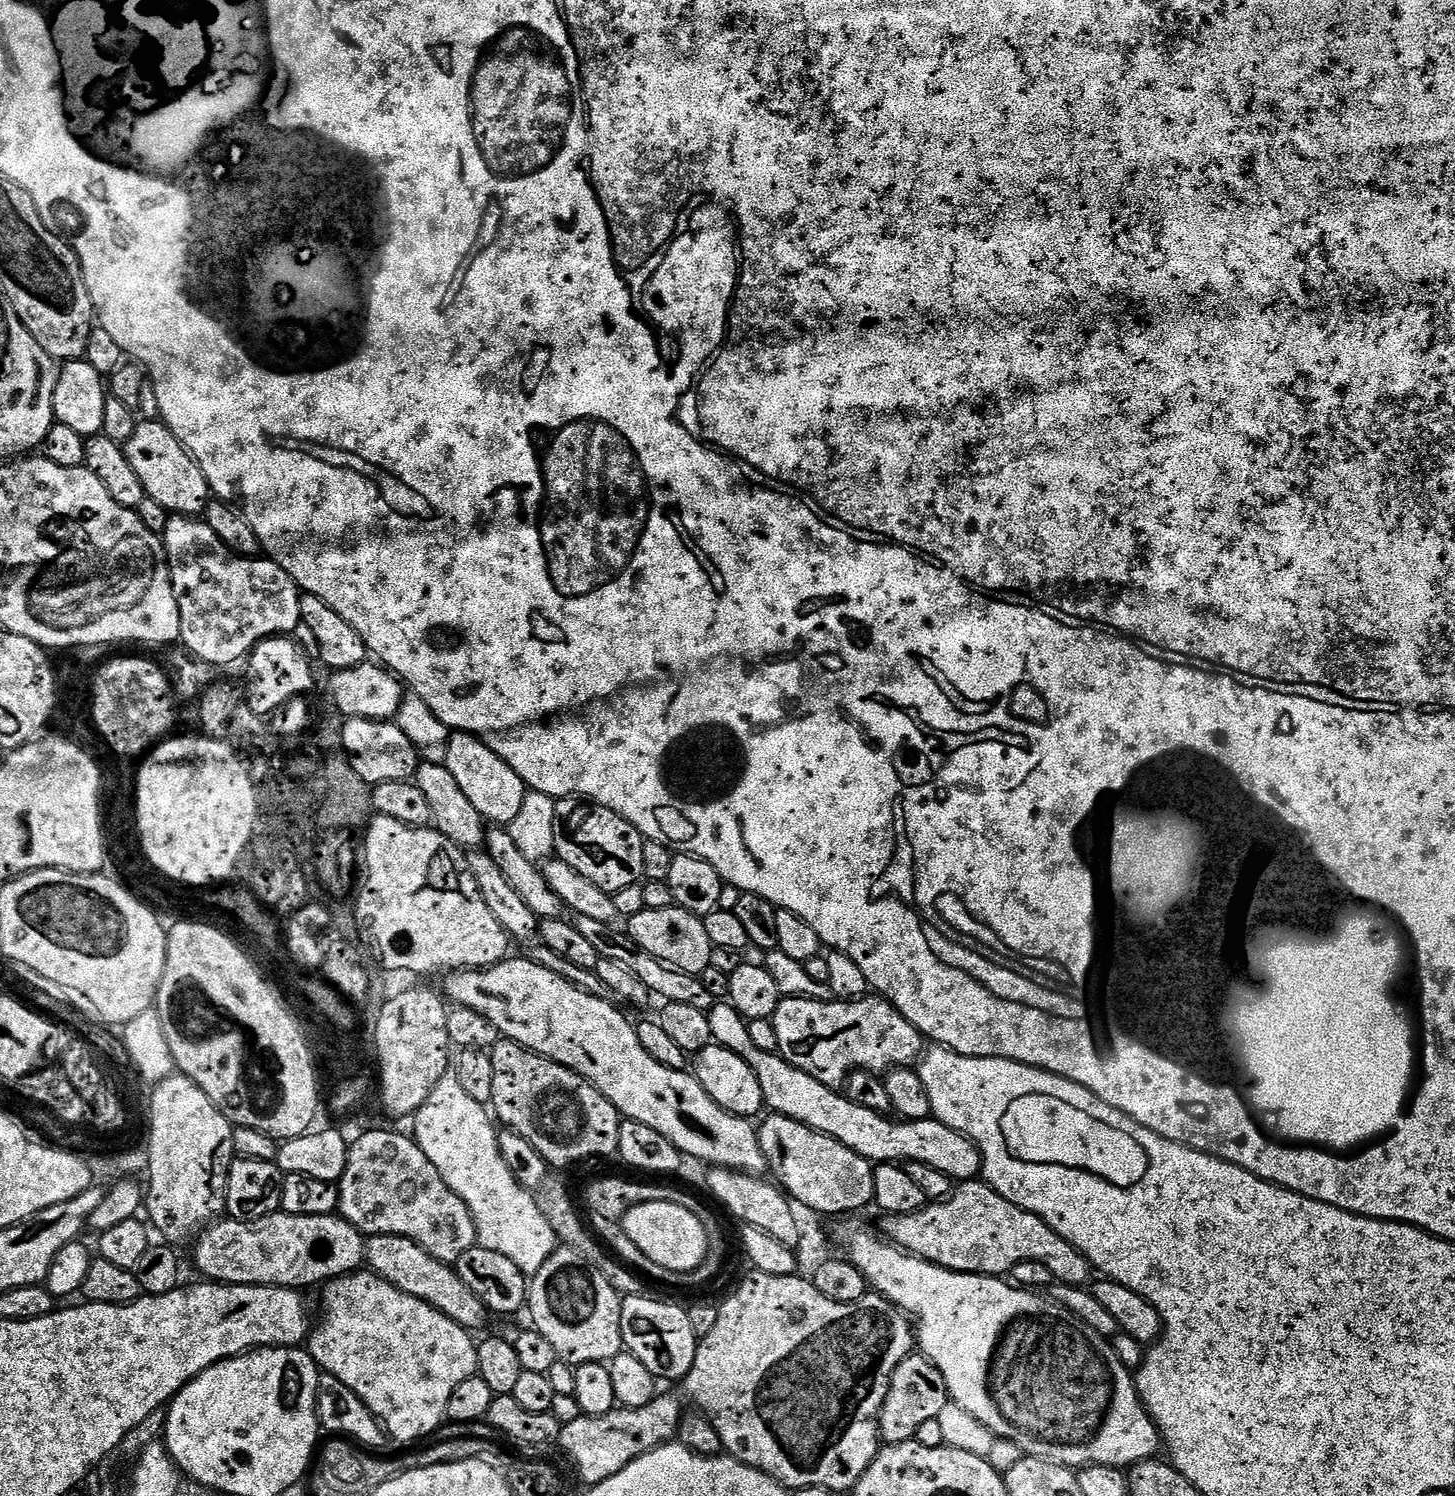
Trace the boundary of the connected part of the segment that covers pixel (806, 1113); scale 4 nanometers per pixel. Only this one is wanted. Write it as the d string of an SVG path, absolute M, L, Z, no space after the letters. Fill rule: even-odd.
M717 1002L710 1011L712 1021L712 1038L715 1043L723 1048L734 1050L734 1054L743 1056L744 1061L754 1070L758 1078L758 1086L762 1086L764 1103L775 1115L789 1116L806 1126L810 1126L819 1132L825 1132L828 1136L833 1136L838 1142L845 1144L850 1150L854 1150L860 1156L873 1162L915 1162L917 1164L929 1164L934 1170L942 1170L953 1182L963 1182L965 1180L975 1180L981 1175L982 1161L980 1159L980 1149L963 1136L961 1132L954 1131L950 1126L946 1126L942 1121L929 1118L926 1120L913 1120L911 1122L898 1122L888 1120L887 1115L880 1115L872 1109L866 1109L861 1105L849 1100L839 1091L827 1088L822 1082L818 1082L810 1074L798 1070L790 1062L786 1062L783 1056L776 1052L758 1050L754 1044L748 1029L749 1021L741 1016L740 1011L730 1002Z

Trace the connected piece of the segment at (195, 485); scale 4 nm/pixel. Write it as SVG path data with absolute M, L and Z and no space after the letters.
M144 418L137 423L132 436L123 445L134 474L144 487L144 495L149 500L158 502L168 513L177 516L199 517L207 513L208 505L214 493L200 468L184 443L168 429L168 425L156 418Z

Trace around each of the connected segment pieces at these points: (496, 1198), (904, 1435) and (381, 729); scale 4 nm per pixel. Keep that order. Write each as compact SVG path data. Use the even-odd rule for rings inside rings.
M449 1074L441 1078L438 1086L430 1094L430 1098L414 1113L415 1120L416 1145L424 1151L426 1158L430 1158L430 1162L434 1162L438 1174L442 1174L446 1184L466 1202L466 1206L472 1211L472 1216L476 1219L479 1247L506 1254L525 1274L534 1274L542 1270L542 1266L558 1247L556 1232L547 1221L546 1214L539 1208L537 1197L521 1184L520 1179L506 1162L506 1158L502 1158L498 1128L489 1109L476 1102L470 1094L466 1094L466 1090L462 1088L462 1082L455 1074Z
M923 1354L907 1356L894 1372L886 1402L880 1407L878 1419L881 1423L881 1441L889 1445L914 1440L918 1434L918 1426L931 1420L939 1420L949 1404L948 1383L942 1370L938 1370L938 1366L934 1366Z
M348 718L343 721L340 741L347 759L352 761L354 770L370 786L394 783L399 780L411 781L422 760L418 750L410 742L399 724L387 720ZM348 751L348 752L347 752Z

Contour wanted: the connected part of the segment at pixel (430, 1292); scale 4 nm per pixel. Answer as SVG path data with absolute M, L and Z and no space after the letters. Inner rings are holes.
M382 1234L369 1237L366 1243L364 1258L367 1267L386 1282L398 1286L398 1290L434 1306L438 1311L469 1330L477 1330L476 1328L482 1327L490 1318L487 1305L462 1280L455 1267L444 1264L418 1242L410 1238L402 1238L398 1234Z

